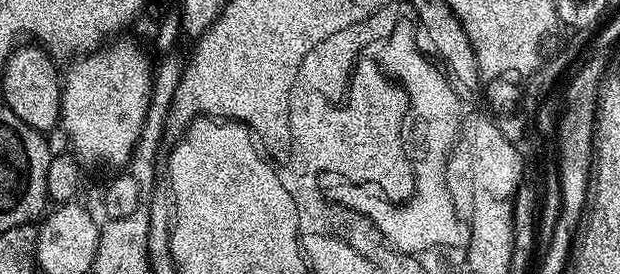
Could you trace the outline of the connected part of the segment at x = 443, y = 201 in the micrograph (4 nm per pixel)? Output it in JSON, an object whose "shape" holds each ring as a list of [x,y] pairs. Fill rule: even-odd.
{"shape":[[[420,155],[417,156],[417,188],[412,203],[407,207],[394,208],[385,203],[375,189],[353,186],[345,179],[324,179],[324,191],[332,195],[332,199],[340,199],[340,203],[352,203],[352,207],[360,207],[360,211],[368,211],[384,231],[388,231],[388,239],[392,243],[400,243],[404,251],[420,251],[420,247],[432,247],[432,243],[444,243],[444,247],[468,247],[470,233],[467,224],[460,219],[455,211],[454,201],[451,200],[447,188],[447,161],[449,155]]]}

